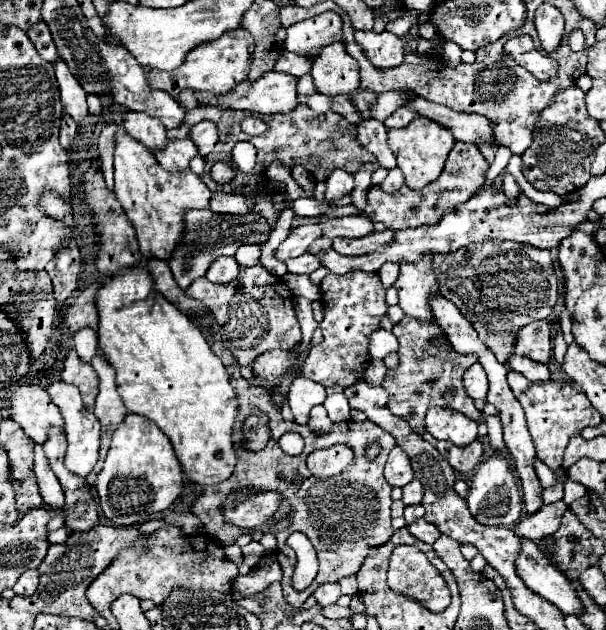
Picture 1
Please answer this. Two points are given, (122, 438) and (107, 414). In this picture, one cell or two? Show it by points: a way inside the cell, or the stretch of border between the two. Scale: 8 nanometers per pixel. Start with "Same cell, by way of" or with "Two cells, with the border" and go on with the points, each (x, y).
Two cells, with the border (93, 485), (107, 456), (112, 434), (129, 413)

